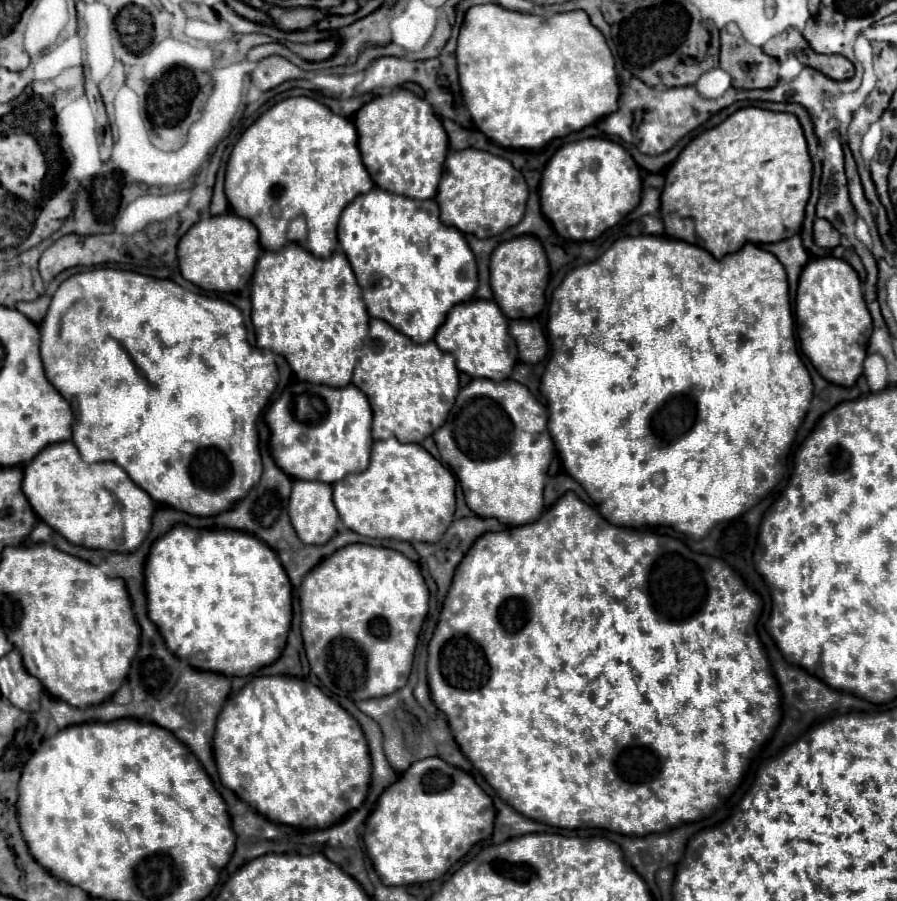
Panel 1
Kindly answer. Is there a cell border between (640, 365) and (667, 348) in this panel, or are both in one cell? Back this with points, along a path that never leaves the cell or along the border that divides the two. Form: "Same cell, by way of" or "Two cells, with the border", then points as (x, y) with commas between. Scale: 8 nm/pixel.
Same cell, by way of (647, 368), (650, 357)

